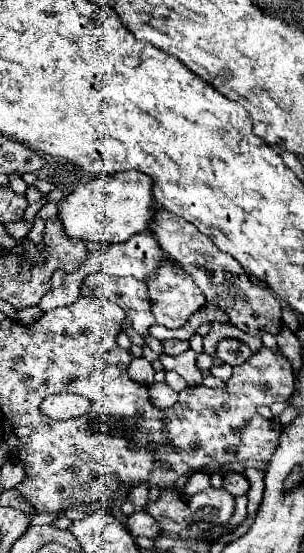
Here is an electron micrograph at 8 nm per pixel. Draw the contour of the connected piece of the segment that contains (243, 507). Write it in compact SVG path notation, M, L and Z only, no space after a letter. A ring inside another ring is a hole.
M247 495L237 496L235 498L235 512L234 515L229 519L231 526L238 526L243 523L247 515Z

